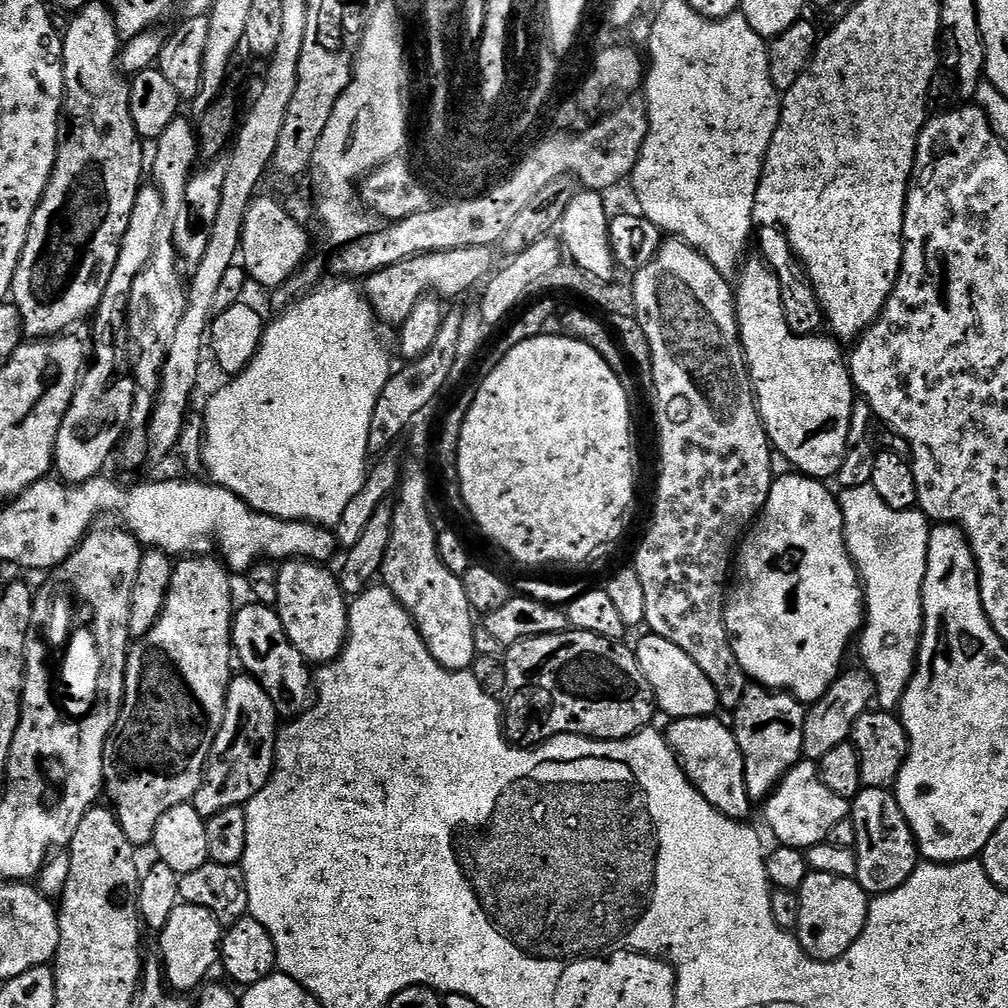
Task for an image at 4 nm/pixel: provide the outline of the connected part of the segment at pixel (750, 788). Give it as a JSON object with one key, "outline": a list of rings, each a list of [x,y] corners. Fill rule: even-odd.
{"outline":[[[750,684],[732,712],[736,716],[736,741],[744,755],[744,777],[748,797],[754,802],[763,802],[775,792],[780,779],[802,759],[805,705],[788,693]]]}

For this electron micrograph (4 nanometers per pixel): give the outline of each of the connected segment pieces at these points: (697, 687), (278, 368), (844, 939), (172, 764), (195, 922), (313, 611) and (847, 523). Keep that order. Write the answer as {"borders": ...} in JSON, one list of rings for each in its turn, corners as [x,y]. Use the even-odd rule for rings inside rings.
{"borders":[[[[644,634],[644,637],[634,644],[634,651],[638,666],[642,674],[646,674],[646,682],[650,682],[657,709],[661,713],[665,712],[672,720],[717,715],[720,708],[718,694],[714,694],[710,678],[706,678],[698,662],[694,662],[694,658],[686,654],[686,650],[678,650],[674,642],[661,636]]],[[[348,278],[341,279],[339,282],[332,282],[329,288],[325,286],[317,287],[315,292],[308,293],[307,296],[301,296],[297,299],[296,303],[285,308],[276,316],[277,320],[267,325],[264,330],[264,337],[260,343],[260,349],[257,350],[256,356],[250,362],[250,366],[245,372],[241,372],[239,376],[231,377],[227,381],[228,385],[225,388],[220,388],[212,397],[208,400],[208,405],[204,408],[202,413],[202,419],[204,421],[204,451],[202,453],[202,468],[206,473],[208,471],[207,479],[213,484],[220,485],[221,488],[230,490],[240,500],[244,500],[248,503],[248,506],[256,512],[261,512],[267,516],[273,516],[279,520],[309,520],[312,524],[320,524],[323,528],[332,528],[338,522],[338,518],[342,518],[342,513],[346,511],[346,506],[350,506],[350,498],[354,498],[354,494],[358,494],[358,490],[362,490],[364,480],[368,476],[368,469],[370,467],[370,453],[368,450],[368,442],[370,436],[370,414],[374,414],[374,406],[376,405],[376,399],[378,394],[382,394],[382,386],[386,386],[386,382],[391,378],[394,371],[394,363],[392,364],[392,356],[388,353],[388,348],[384,345],[384,340],[380,337],[380,332],[376,329],[378,325],[378,317],[375,312],[372,311],[372,305],[368,303],[367,295],[363,291],[360,292],[355,288],[353,281]]],[[[809,871],[799,890],[802,915],[798,917],[795,937],[807,956],[814,960],[836,960],[858,942],[866,926],[870,897],[854,878]]],[[[192,554],[187,558],[180,558],[175,561],[170,586],[166,594],[166,602],[160,616],[154,622],[152,629],[131,645],[128,653],[128,661],[126,662],[126,670],[122,681],[122,701],[124,700],[124,704],[119,705],[120,717],[118,717],[116,725],[112,727],[112,733],[109,734],[104,747],[104,783],[102,788],[106,796],[108,792],[109,801],[107,800],[107,803],[114,809],[128,843],[132,846],[136,846],[136,844],[151,845],[154,830],[158,826],[158,818],[162,818],[162,814],[166,814],[166,810],[191,801],[192,795],[198,790],[198,786],[202,782],[204,767],[208,765],[208,755],[212,749],[212,743],[222,726],[224,707],[227,705],[227,690],[234,677],[234,670],[232,670],[232,664],[234,665],[234,649],[232,646],[234,603],[232,604],[232,584],[228,581],[228,576],[230,577],[229,569],[219,559],[213,558],[211,560],[210,557],[211,555],[208,554]]],[[[183,902],[177,904],[169,920],[166,921],[166,926],[158,933],[158,940],[160,940],[158,960],[162,965],[169,989],[177,994],[192,994],[188,993],[192,991],[195,993],[209,979],[207,976],[211,974],[212,967],[217,967],[221,939],[222,926],[218,918],[210,914],[210,910]]],[[[307,558],[285,560],[279,565],[278,598],[274,605],[290,642],[309,665],[323,666],[340,657],[348,640],[348,606],[335,571]]],[[[867,484],[866,486],[854,486],[853,488],[843,489],[839,493],[840,509],[842,510],[842,518],[844,519],[844,537],[846,538],[846,546],[848,552],[852,556],[852,561],[856,563],[856,570],[860,573],[862,587],[864,590],[864,606],[866,615],[864,618],[864,627],[860,629],[858,637],[858,648],[860,644],[860,660],[864,671],[870,674],[870,678],[876,687],[875,703],[879,705],[883,711],[895,713],[900,707],[902,698],[906,694],[906,686],[910,686],[912,676],[916,672],[916,665],[920,655],[920,636],[924,633],[924,607],[922,606],[922,586],[926,578],[926,562],[928,561],[928,533],[930,531],[930,521],[923,512],[913,510],[911,512],[903,512],[902,510],[890,510],[890,506],[886,506],[886,502],[882,502],[882,497],[878,495],[878,490],[874,490],[874,486]]]]}

